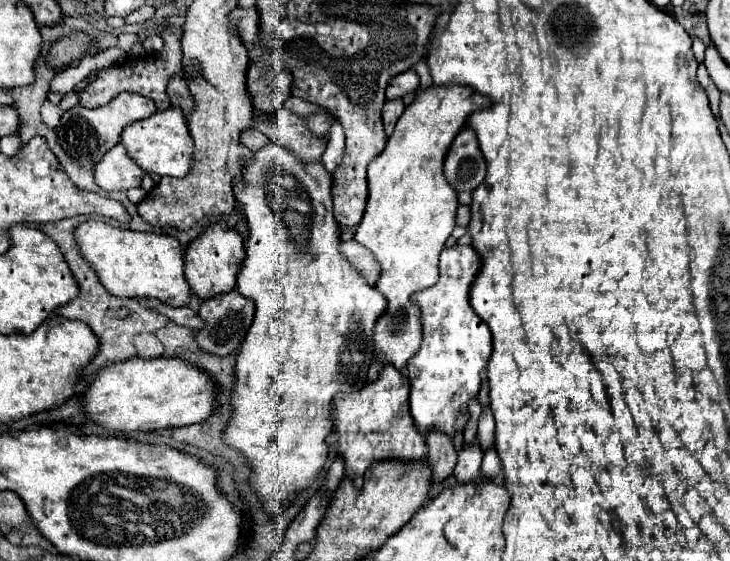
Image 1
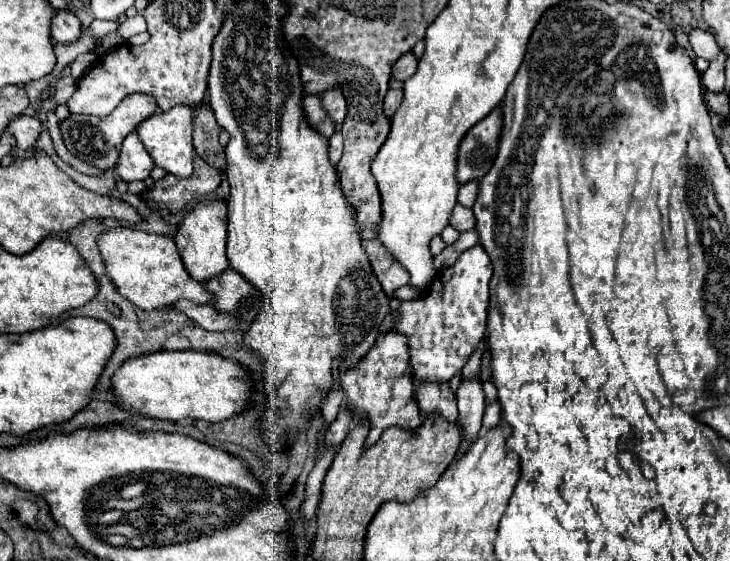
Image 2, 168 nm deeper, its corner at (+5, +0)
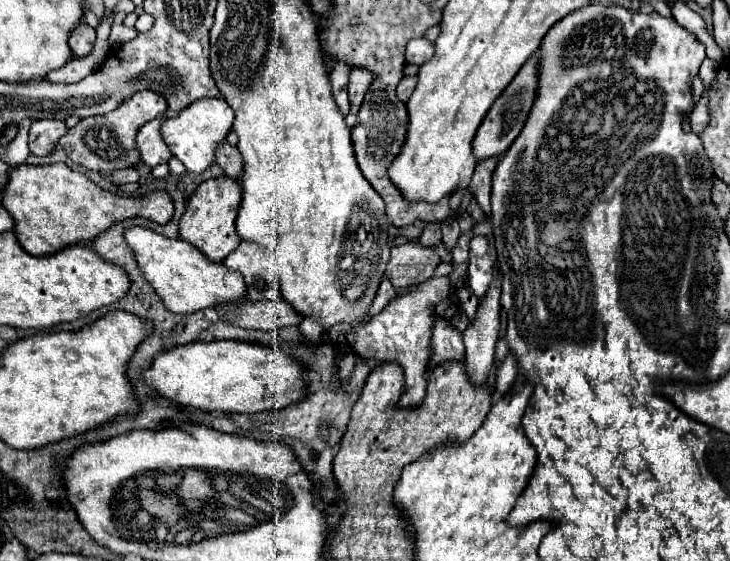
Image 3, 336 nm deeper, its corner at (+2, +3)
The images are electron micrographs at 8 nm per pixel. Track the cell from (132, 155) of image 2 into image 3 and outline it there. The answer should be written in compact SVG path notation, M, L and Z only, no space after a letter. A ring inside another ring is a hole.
M167 116L163 118L155 118L151 122L147 122L147 126L141 126L139 134L137 134L137 146L141 152L141 160L147 166L157 166L157 164L165 164L173 158L169 146L163 142L163 136L159 134L163 122L167 120Z

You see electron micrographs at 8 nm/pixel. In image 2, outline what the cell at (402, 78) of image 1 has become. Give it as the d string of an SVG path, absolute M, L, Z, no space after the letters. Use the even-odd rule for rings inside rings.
M406 53L402 55L396 65L392 67L392 77L398 79L398 81L406 81L408 77L412 77L416 73L416 67L418 67L418 61L412 53Z

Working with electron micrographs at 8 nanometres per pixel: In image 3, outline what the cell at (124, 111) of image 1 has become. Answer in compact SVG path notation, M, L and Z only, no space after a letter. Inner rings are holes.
M141 90L133 94L123 106L113 110L111 114L105 116L89 116L83 118L75 128L71 128L59 144L65 148L69 158L77 164L81 164L87 170L97 170L103 174L109 174L113 170L121 168L133 168L135 164L141 162L139 158L139 148L135 148L135 134L139 126L145 122L159 118L167 112L167 100L151 90Z

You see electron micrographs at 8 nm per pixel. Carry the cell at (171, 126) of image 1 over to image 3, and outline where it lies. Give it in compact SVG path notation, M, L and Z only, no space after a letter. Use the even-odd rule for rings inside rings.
M203 98L181 110L177 116L167 118L161 126L163 140L171 148L173 156L177 156L189 172L205 172L209 164L215 160L217 146L227 138L233 124L233 110L223 102L223 98Z

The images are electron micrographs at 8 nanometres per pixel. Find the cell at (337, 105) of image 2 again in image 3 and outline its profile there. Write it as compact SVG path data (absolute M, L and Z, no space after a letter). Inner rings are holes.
M351 70L351 76L349 76L349 84L347 84L347 90L349 90L349 100L351 100L351 110L357 112L361 102L363 102L363 96L367 94L367 86L371 86L371 70Z

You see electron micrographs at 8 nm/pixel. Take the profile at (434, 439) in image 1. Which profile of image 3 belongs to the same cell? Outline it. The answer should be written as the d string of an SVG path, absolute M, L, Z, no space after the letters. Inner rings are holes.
M439 318L433 330L433 356L429 366L437 366L445 360L461 360L463 356L465 356L465 346L461 332L447 320Z

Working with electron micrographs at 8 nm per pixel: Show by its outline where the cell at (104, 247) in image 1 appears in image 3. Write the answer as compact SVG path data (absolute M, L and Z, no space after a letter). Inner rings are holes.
M131 226L127 230L127 244L133 248L137 264L147 282L155 288L165 306L179 314L191 314L219 304L231 304L245 298L243 276L235 270L227 270L221 262L211 262L203 252L181 238L167 238L149 228Z

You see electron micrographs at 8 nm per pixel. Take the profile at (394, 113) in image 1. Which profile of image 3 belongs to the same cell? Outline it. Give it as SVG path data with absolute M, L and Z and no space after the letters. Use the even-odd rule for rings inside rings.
M405 76L405 78L399 82L397 96L399 96L403 102L407 102L407 98L413 94L415 86L417 86L417 76Z

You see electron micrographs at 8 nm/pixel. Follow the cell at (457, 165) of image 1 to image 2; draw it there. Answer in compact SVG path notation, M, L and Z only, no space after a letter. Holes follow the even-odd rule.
M496 107L490 115L478 121L464 135L456 159L456 179L460 185L468 181L480 181L488 173L496 157L498 149L496 143L500 137L500 129L502 129L502 117L500 117L500 107Z

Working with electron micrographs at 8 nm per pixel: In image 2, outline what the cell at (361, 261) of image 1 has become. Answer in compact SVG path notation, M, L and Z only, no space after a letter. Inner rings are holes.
M370 239L370 241L362 241L362 245L364 245L364 251L368 253L372 271L376 273L384 293L390 297L390 305L394 311L398 307L398 299L394 299L392 295L398 287L408 283L408 273L404 267L400 267L400 263L396 259L392 259L392 255L382 247L380 241Z

